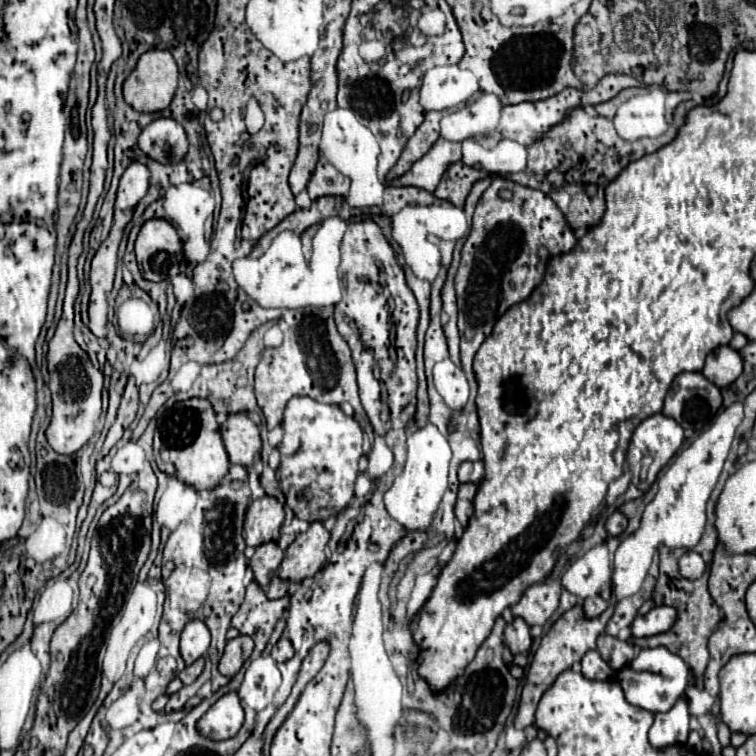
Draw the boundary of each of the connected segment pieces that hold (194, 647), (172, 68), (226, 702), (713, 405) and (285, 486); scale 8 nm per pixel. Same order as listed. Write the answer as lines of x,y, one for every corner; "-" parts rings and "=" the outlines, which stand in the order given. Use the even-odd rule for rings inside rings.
192,619
186,623
182,637
180,637
180,655
186,665
192,665
198,657
208,651
210,645
210,631
206,629
204,621
=
150,49
138,59
136,69
124,81
124,99
132,109
136,109
140,113
156,113
170,105
170,101
176,93
176,87
178,87
178,65
176,65
172,53
160,51
160,49
=
236,691
224,693
196,723
202,737
224,741
234,737
244,723
244,709
=
680,373
666,395
662,413
684,429
700,433
714,421
720,407
722,395
714,383
706,381
702,373
=
292,397
284,411
284,439
280,451
280,487
286,495
286,505
294,515
306,523
326,521
330,515
340,513
354,497
354,483
358,477
358,461
362,457
362,429
354,417
342,413
338,405
318,403
310,397

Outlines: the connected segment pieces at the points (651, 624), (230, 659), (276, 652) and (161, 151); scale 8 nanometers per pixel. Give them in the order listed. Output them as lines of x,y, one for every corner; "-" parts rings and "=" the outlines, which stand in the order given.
662,605
652,607
646,615
636,615
630,629
634,637
652,637
658,633
666,633
670,625
674,625
674,609
=
238,635
236,639
230,639
218,663
218,671
226,677
234,677
242,667
242,663
250,657
252,649
254,649
254,641
248,635
=
282,637
282,639
274,645
274,649
272,649
272,657
274,657
278,663
284,663
284,661
288,661
288,659
294,657
294,647
290,645
288,639
=
156,119
146,129
142,129
138,137
138,147
146,153
146,157
162,163
172,163
184,159
188,153
186,131
174,119

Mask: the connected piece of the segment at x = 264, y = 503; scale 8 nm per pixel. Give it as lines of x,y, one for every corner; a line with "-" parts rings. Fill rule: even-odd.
264,495
250,503
244,519
246,545
258,547
268,541
278,541
280,527
284,521
284,507
276,497

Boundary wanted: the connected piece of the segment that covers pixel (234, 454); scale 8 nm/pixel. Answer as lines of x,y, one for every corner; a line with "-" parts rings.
246,413
228,415
228,421
220,427
220,435
228,453
230,463
250,467
254,457
262,449
260,429

